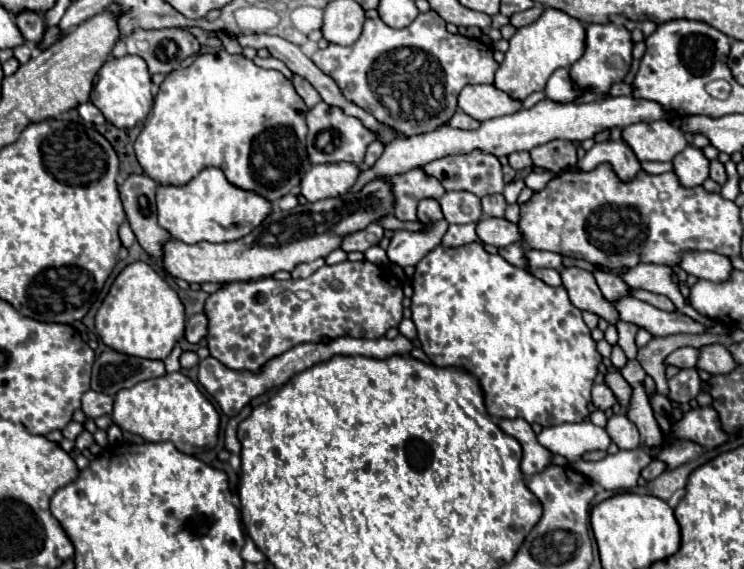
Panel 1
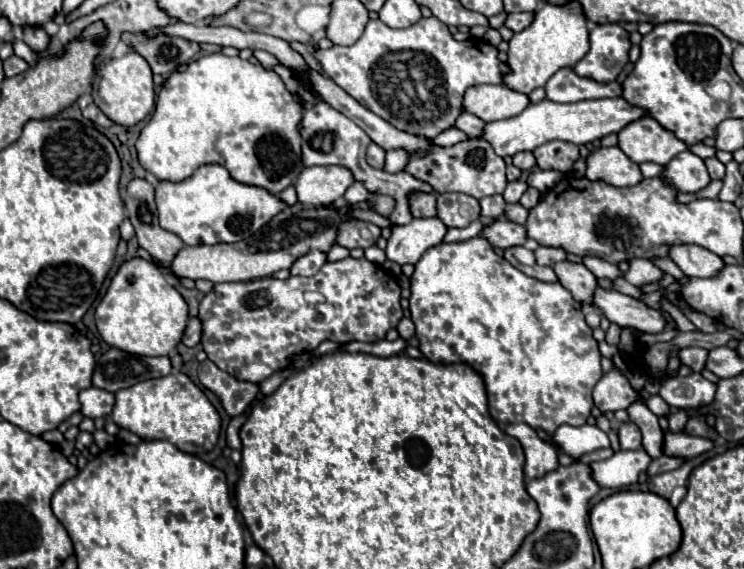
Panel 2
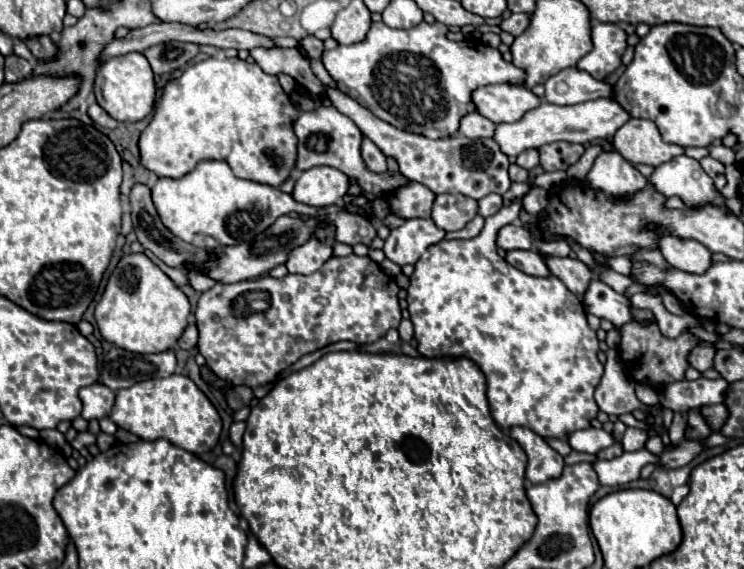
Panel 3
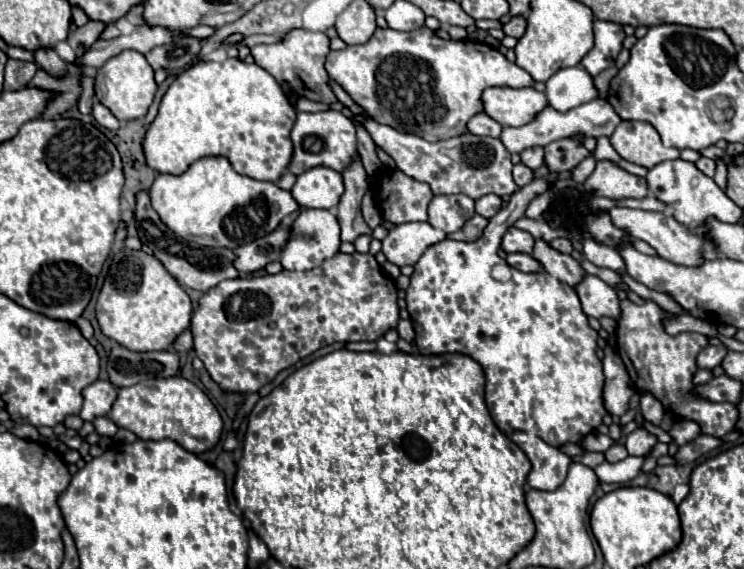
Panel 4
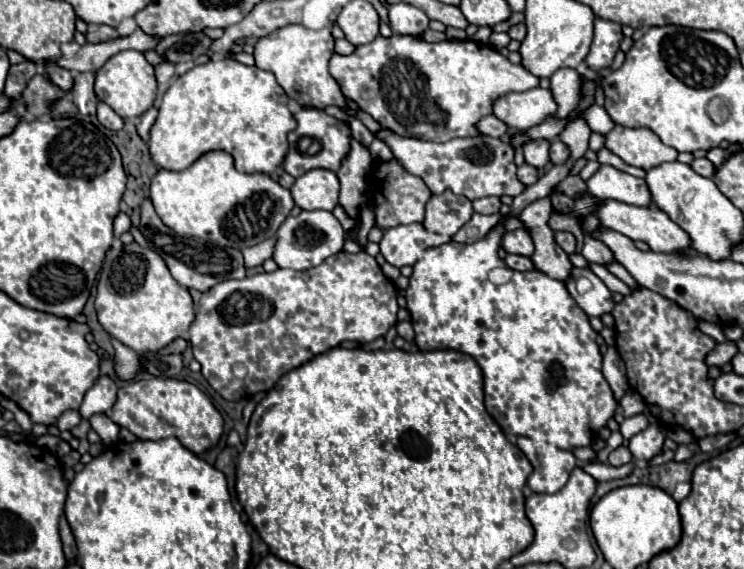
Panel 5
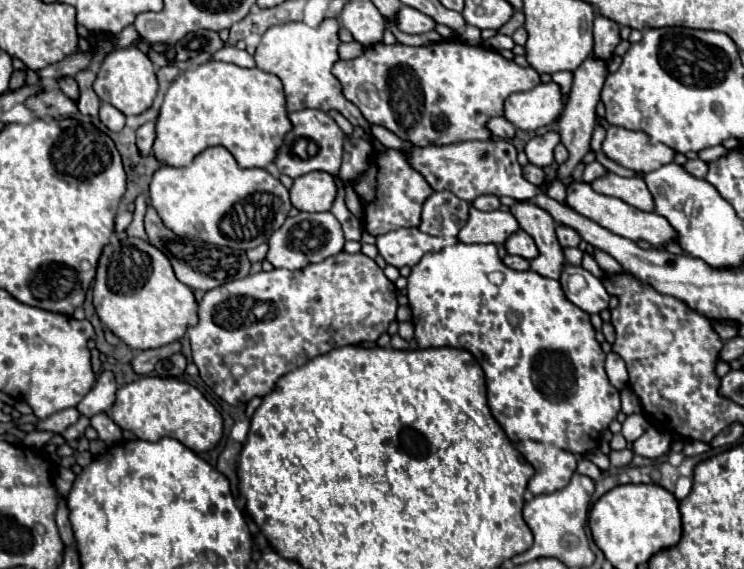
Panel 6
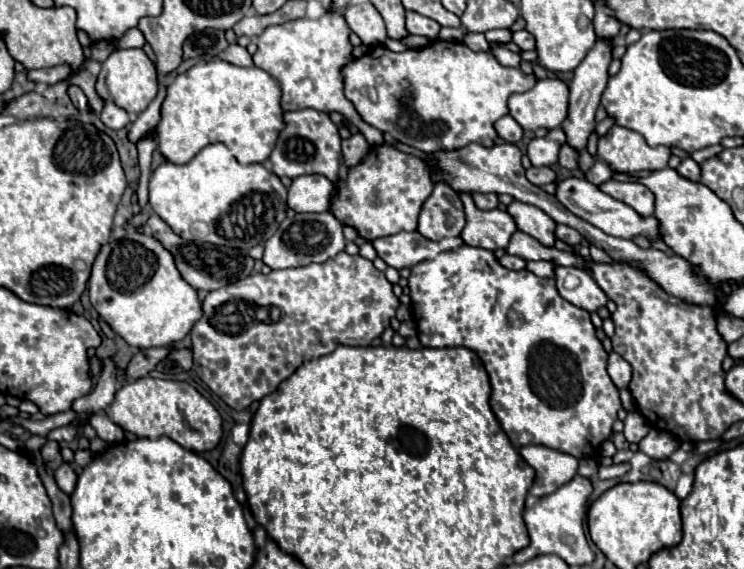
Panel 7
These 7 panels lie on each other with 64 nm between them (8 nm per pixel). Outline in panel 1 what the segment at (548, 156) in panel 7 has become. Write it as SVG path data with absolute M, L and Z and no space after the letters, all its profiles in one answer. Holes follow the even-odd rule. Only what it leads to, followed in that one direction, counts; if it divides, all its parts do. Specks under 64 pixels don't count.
M514 152L508 156L510 160L510 166L514 170L526 170L526 168L532 168L532 158L530 158L530 152Z

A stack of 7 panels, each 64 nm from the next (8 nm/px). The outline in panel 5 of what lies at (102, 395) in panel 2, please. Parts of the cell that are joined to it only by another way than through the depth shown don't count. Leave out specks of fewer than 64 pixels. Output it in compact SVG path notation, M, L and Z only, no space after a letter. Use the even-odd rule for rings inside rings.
M100 376L84 396L84 402L80 406L82 418L90 418L98 412L106 414L116 402L116 392L118 392L116 382L110 376Z

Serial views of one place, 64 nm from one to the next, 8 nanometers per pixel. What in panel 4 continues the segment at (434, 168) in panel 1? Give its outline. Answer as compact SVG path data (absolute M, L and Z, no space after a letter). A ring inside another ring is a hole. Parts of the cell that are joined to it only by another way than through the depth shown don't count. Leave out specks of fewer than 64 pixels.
M358 118L358 120L366 126L372 140L394 158L396 166L406 176L426 182L434 194L466 194L472 200L476 200L486 194L510 196L518 192L518 184L512 178L510 152L504 148L504 144L500 144L498 138L464 134L464 136L456 136L440 142L428 142L416 134L398 132L390 126L378 124L372 118L368 120Z

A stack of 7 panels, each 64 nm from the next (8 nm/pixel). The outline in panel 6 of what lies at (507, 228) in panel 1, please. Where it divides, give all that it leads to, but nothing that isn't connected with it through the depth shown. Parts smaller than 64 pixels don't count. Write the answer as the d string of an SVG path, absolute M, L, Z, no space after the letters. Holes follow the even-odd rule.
M518 230L514 232L506 244L504 244L506 252L508 254L516 254L516 256L522 256L526 260L534 260L538 256L538 248L536 248L536 242L524 232L524 230Z

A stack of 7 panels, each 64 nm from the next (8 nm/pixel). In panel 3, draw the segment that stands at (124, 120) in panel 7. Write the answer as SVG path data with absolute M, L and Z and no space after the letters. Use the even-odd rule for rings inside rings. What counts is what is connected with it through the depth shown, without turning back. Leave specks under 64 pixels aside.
M92 104L92 106L88 108L88 114L90 114L90 118L92 118L96 124L100 124L100 126L104 126L104 128L116 128L116 126L118 126L118 122L112 120L112 116L108 116L108 112L104 112L98 104Z

